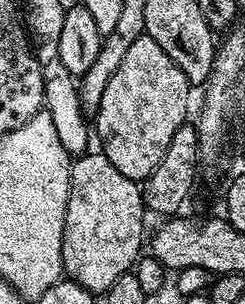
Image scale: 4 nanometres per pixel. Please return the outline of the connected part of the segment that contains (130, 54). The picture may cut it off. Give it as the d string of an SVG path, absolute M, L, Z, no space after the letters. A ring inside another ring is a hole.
M146 34L140 36L138 42L133 42L130 50L126 50L126 58L122 58L122 66L118 66L114 78L110 78L106 85L106 94L102 94L100 110L94 117L96 132L100 135L99 147L104 156L114 162L116 169L126 174L126 178L143 182L156 169L158 162L162 162L162 154L166 154L174 134L178 134L180 127L189 119L188 91L190 85L186 74L178 70L170 54L166 54L166 50L162 50L162 46L154 42L154 38Z

